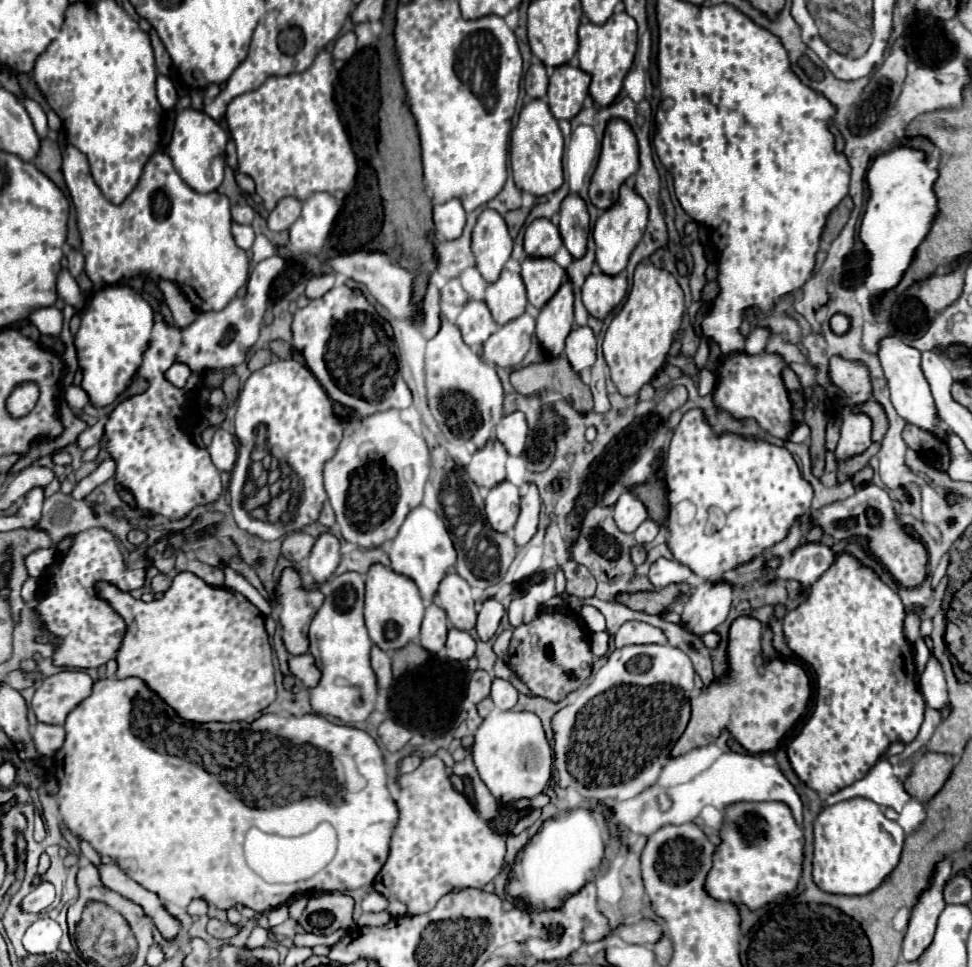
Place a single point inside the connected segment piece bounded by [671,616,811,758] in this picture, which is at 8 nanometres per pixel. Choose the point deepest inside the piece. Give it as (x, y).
(761, 705)

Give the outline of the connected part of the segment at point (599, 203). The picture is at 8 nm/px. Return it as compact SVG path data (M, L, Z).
M611 120L607 124L605 138L603 138L603 144L601 144L599 162L597 162L597 168L595 168L593 178L591 178L589 200L599 210L611 208L611 204L615 204L615 200L619 198L619 188L623 186L623 182L631 174L637 172L637 168L639 168L639 150L637 150L637 140L635 140L635 134L633 134L631 126L625 120Z

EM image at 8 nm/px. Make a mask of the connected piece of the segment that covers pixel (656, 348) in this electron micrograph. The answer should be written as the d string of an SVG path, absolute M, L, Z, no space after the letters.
M639 264L635 270L631 294L621 312L613 318L603 338L603 356L609 364L611 380L615 382L619 394L637 394L641 386L651 382L651 378L661 370L675 334L681 328L683 314L685 296L677 280L663 268Z

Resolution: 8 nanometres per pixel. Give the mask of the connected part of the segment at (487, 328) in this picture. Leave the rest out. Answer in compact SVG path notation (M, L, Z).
M469 300L465 304L465 308L457 316L455 324L459 326L461 336L469 346L481 346L497 330L497 324L495 324L487 304L475 302L475 300Z

